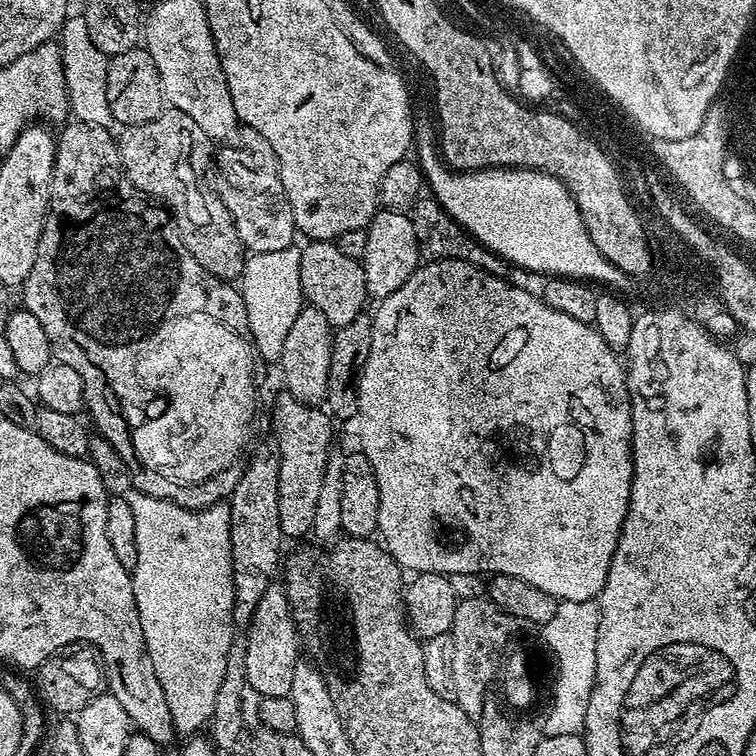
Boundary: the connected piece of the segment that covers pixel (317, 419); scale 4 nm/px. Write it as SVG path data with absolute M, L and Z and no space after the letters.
M287 390L272 404L272 428L276 431L275 455L278 457L278 514L280 529L285 537L308 536L314 522L314 510L318 506L318 493L324 481L328 453L333 451L332 424L334 420L323 407L299 404Z

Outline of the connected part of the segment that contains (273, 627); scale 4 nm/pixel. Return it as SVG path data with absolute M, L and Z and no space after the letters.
M273 582L262 594L258 606L246 629L246 662L244 679L247 687L257 692L257 697L291 697L294 686L294 666L302 658L302 645L296 635L296 624L292 618L290 602L284 592L284 585Z

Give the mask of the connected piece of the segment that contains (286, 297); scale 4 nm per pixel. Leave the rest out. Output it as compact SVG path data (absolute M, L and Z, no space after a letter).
M293 246L286 250L270 250L267 254L257 252L249 255L245 259L238 287L244 303L246 332L259 359L264 362L279 361L290 325L294 318L298 318L300 309L306 304L300 277L300 248Z

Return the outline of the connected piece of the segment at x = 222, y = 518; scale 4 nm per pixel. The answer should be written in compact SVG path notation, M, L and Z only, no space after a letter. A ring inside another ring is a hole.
M139 488L130 489L125 494L126 503L134 513L134 538L138 542L138 562L130 570L132 573L132 585L134 586L134 602L138 606L138 618L142 622L142 634L146 638L146 650L150 654L150 662L154 662L154 674L158 676L158 682L162 684L162 694L166 696L166 706L170 706L170 718L173 729L181 732L181 737L188 738L199 733L200 728L216 712L216 699L218 698L218 686L222 686L222 678L226 674L226 662L230 654L234 625L232 611L234 610L234 574L232 573L232 559L230 558L230 510L227 503L221 502L210 505L208 508L197 510L184 508L175 499L163 500L160 496L151 496L151 491Z

